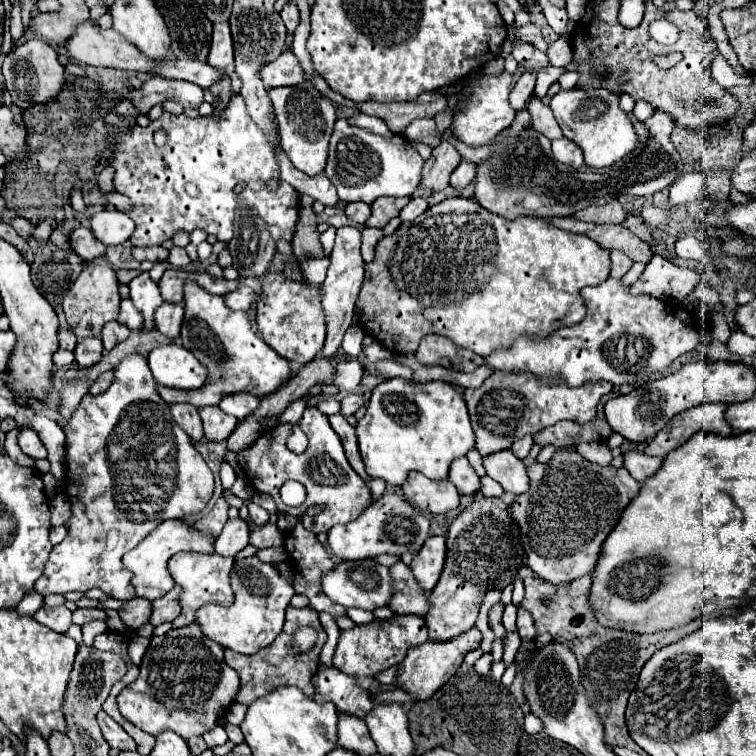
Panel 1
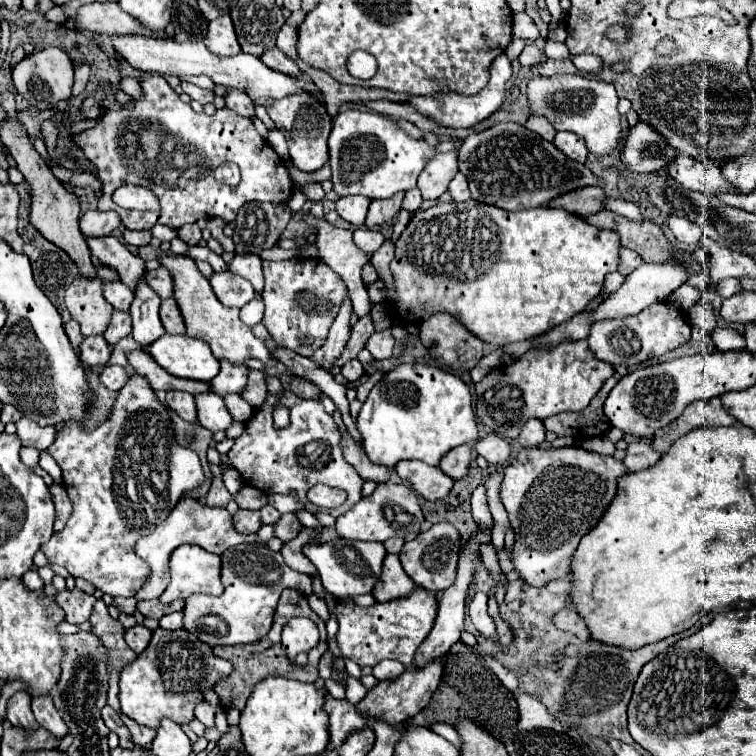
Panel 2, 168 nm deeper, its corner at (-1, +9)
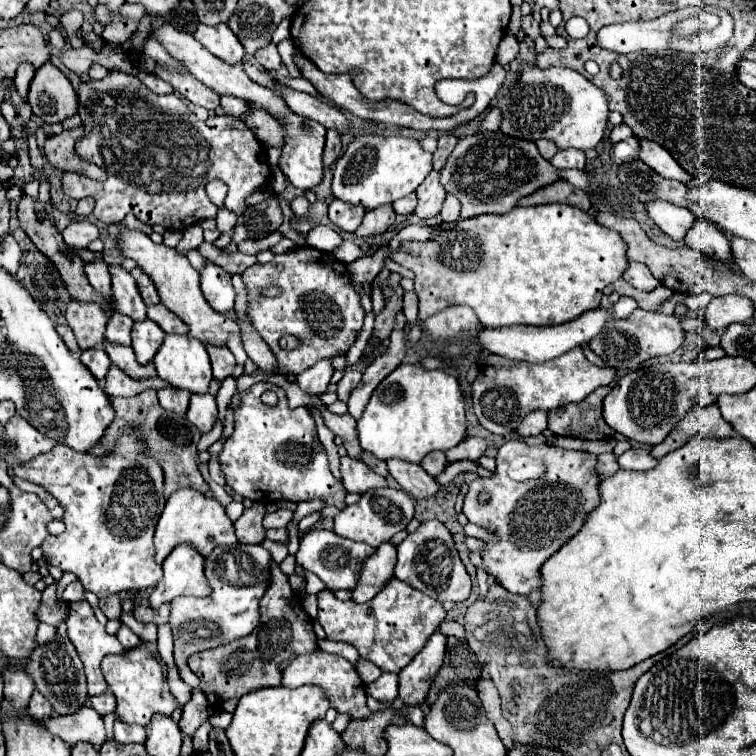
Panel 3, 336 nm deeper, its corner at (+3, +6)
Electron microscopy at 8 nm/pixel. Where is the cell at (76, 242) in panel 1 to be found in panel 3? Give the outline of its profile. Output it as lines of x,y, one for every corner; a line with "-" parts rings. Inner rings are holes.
107,264
111,278
113,278
113,300
115,300
115,310
133,318
133,320
145,320
147,316
147,306
141,300
137,282
133,276
119,264

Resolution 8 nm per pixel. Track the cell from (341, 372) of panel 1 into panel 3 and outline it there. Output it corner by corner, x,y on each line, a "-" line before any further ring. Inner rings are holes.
347,370
345,376
337,384
337,396
339,396
339,400
347,402
349,396
351,396
351,392
353,392
353,388
359,384
359,380
361,380
361,372
359,370

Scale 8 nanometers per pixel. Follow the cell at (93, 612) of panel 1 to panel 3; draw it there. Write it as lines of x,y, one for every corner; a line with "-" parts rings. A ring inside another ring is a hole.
57,584
47,586
43,590
43,600
41,600
41,606
37,610
37,618
45,624
59,626
61,622
67,620
67,616
69,616
69,606
65,600
61,600

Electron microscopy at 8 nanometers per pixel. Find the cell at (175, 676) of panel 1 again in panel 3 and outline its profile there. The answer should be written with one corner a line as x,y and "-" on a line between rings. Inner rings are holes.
141,642
137,648
127,650
125,654
119,654
119,656
105,656
105,660
101,662
101,668
111,692
117,698
115,712
125,724
147,726
153,714
161,712
165,716
171,716
173,710
179,706
179,702
169,690
167,666
161,660
155,642

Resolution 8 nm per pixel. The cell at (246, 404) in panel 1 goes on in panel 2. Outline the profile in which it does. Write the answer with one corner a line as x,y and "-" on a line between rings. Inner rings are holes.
221,361
221,371
215,375
211,385
219,395
225,393
241,393
247,383
249,369
245,365
233,365
229,361

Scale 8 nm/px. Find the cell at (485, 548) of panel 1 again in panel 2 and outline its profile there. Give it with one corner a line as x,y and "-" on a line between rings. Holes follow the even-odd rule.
477,533
475,539
467,541
463,545
463,551
461,551
461,557
459,557
459,571
457,571
457,579
455,583
441,591
439,593
439,613
437,613
437,619
435,619
435,625
431,629
431,633
427,635
427,639
419,645
419,649
415,651
415,659
413,659
413,669
421,669
423,665
429,665
431,661
439,661
449,649
453,643
459,641
459,635
463,631
463,611
465,611
465,595
467,595
467,589
471,585
471,579
473,579
473,571
475,571
475,557
479,553
479,547
483,541
491,541
491,533

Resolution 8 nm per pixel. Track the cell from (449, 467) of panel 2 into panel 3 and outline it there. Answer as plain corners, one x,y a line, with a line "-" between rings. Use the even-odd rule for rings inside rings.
429,452
429,454
423,458
423,462
421,462
421,466
425,468
425,472
431,474
431,476
439,476
439,474
445,470
447,464
449,464
449,462
445,460
445,452

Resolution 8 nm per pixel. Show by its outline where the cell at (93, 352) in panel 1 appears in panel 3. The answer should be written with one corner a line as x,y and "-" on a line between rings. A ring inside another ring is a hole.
89,348
81,354
81,362
91,370
91,374
95,378
105,378
107,370
109,370
109,356
105,356
103,348

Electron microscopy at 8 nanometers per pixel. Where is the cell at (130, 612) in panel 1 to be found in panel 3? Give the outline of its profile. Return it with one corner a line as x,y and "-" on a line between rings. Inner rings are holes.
109,596
109,598
101,598
99,600
99,608
101,612
109,618
109,620
115,620
121,616
121,598
119,596

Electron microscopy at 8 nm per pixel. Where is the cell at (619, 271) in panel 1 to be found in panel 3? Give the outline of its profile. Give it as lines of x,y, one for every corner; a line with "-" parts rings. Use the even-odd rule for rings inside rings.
629,262
627,270
623,272
623,278
635,286
637,290
655,290
659,286
659,280
649,272
649,268
641,262

